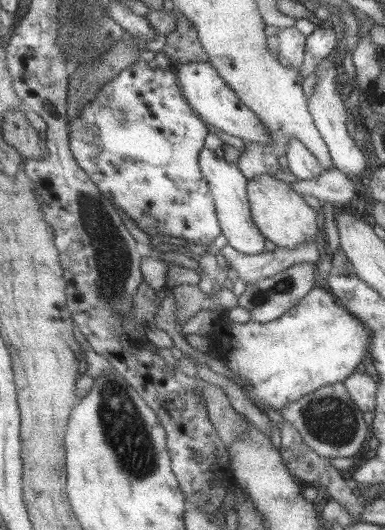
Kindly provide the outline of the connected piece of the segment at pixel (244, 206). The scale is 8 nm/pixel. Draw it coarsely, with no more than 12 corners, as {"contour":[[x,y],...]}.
{"contour":[[199,151],[221,234],[242,254],[263,253],[247,179],[235,164]]}

